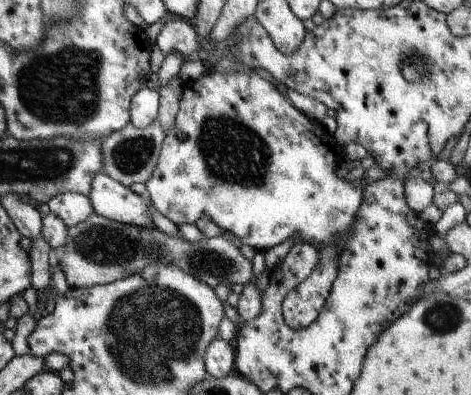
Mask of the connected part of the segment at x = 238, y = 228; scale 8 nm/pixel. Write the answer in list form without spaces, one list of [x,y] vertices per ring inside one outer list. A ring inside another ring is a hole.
[[[243,68],[241,72],[204,72],[195,80],[182,82],[181,97],[179,98],[173,126],[171,126],[171,130],[167,130],[165,139],[161,144],[157,164],[155,164],[155,168],[153,168],[153,172],[151,172],[151,176],[144,183],[144,186],[147,190],[150,205],[176,226],[179,226],[179,224],[192,225],[203,216],[203,218],[211,220],[213,224],[222,228],[237,244],[250,246],[255,251],[262,253],[293,235],[297,235],[299,242],[309,242],[311,246],[315,246],[317,248],[315,250],[317,252],[317,264],[315,264],[309,276],[294,289],[293,293],[286,296],[280,307],[283,323],[289,331],[295,331],[309,326],[324,306],[331,284],[337,276],[337,266],[339,266],[337,254],[339,252],[343,254],[341,236],[353,226],[353,220],[357,220],[357,210],[359,210],[361,200],[363,200],[364,194],[361,184],[349,183],[349,181],[335,176],[334,166],[340,157],[341,146],[334,142],[334,138],[317,121],[311,120],[303,112],[299,112],[286,96],[283,96],[279,90],[274,88],[272,81],[259,78],[259,74],[256,74],[253,69]]]

